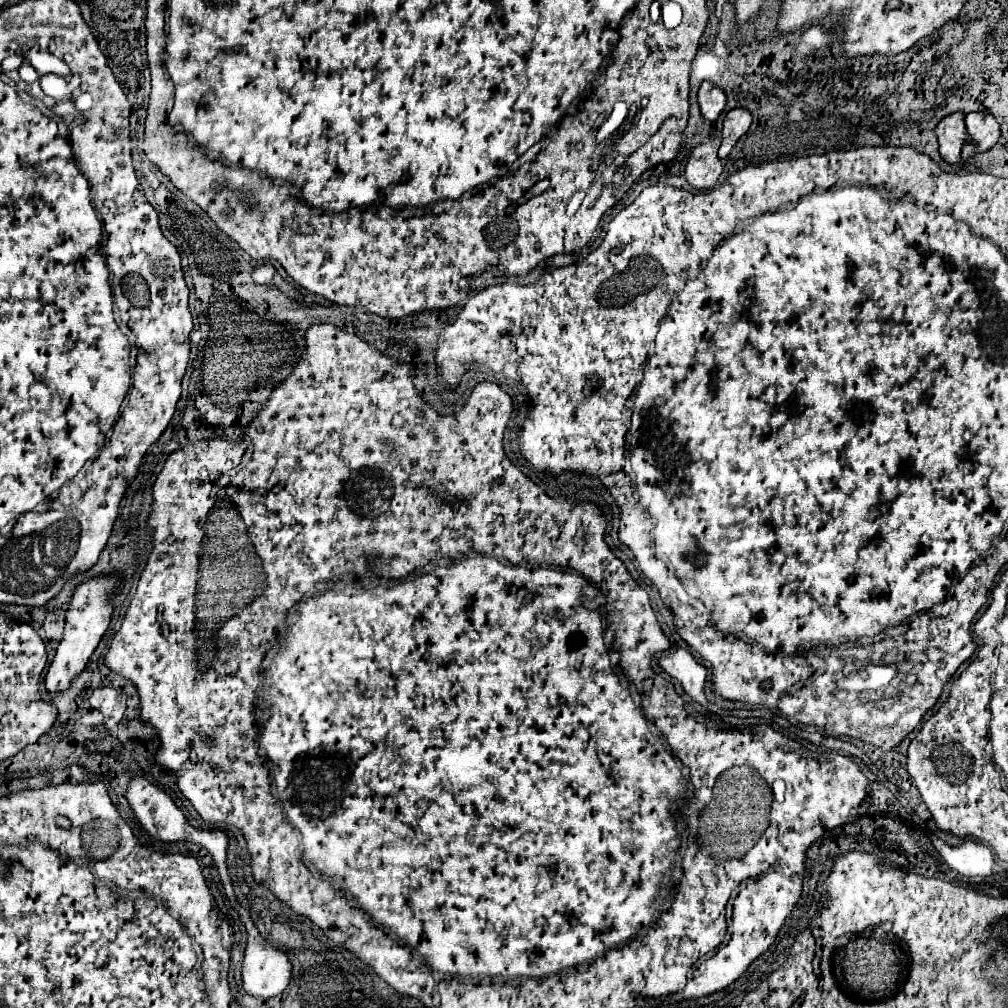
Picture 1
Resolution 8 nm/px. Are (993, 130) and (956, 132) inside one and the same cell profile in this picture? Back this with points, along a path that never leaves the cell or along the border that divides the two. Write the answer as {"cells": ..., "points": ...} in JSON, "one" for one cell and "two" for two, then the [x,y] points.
{"cells":"two","points":[[961,161],[961,151],[963,145],[965,144],[965,141],[967,141],[965,113]]}

